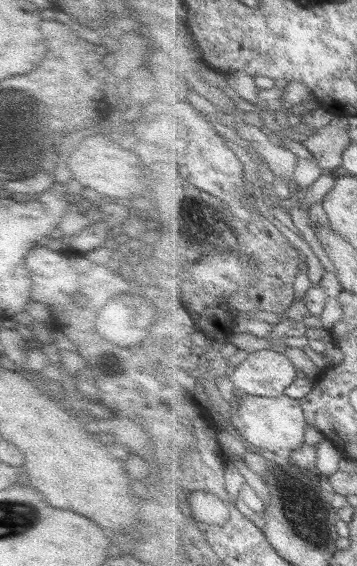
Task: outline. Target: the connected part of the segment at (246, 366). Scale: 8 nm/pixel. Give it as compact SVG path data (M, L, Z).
M268 349L247 355L246 360L230 370L230 373L236 394L275 397L284 395L287 388L296 382L299 378L298 369L297 364L285 352Z

